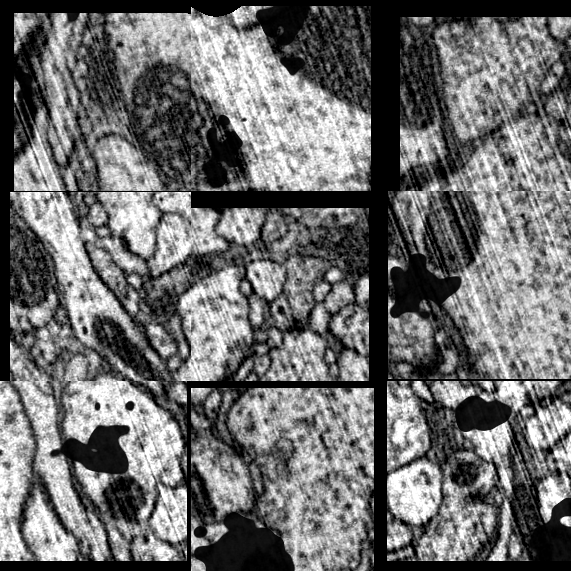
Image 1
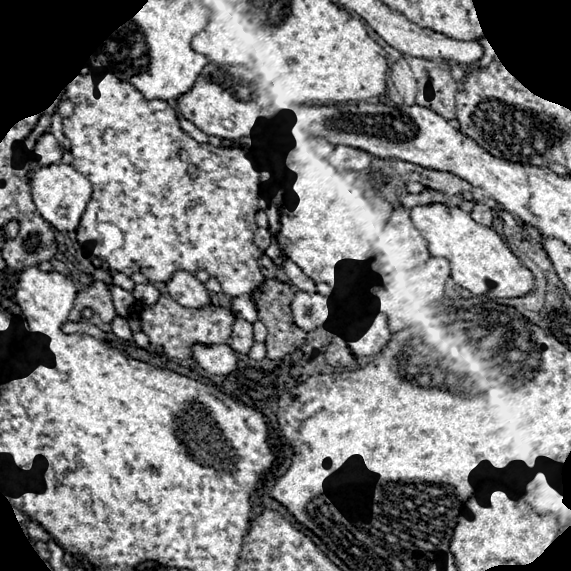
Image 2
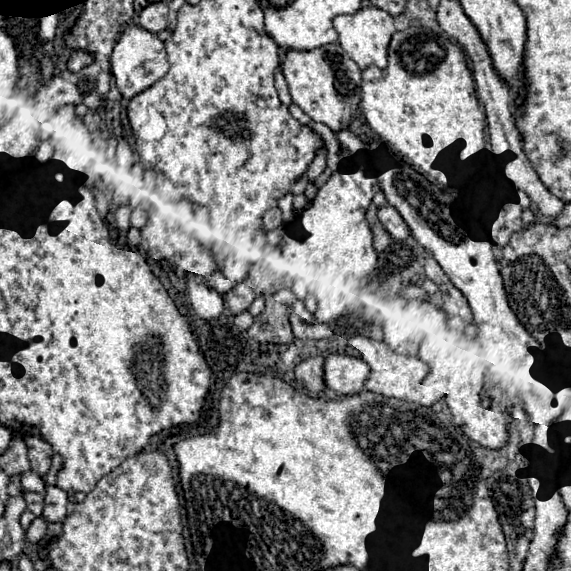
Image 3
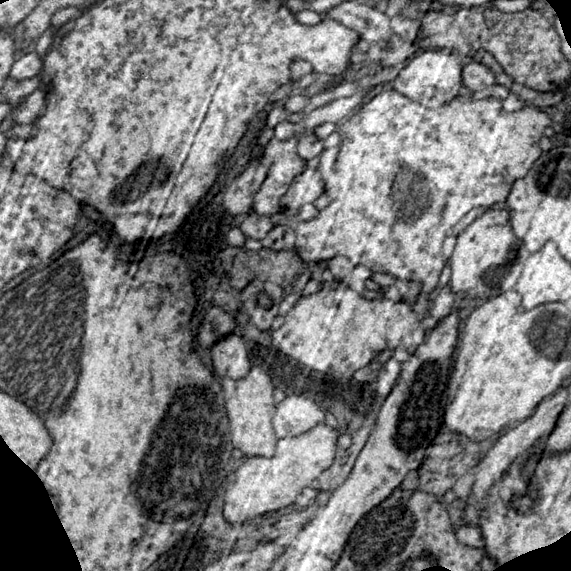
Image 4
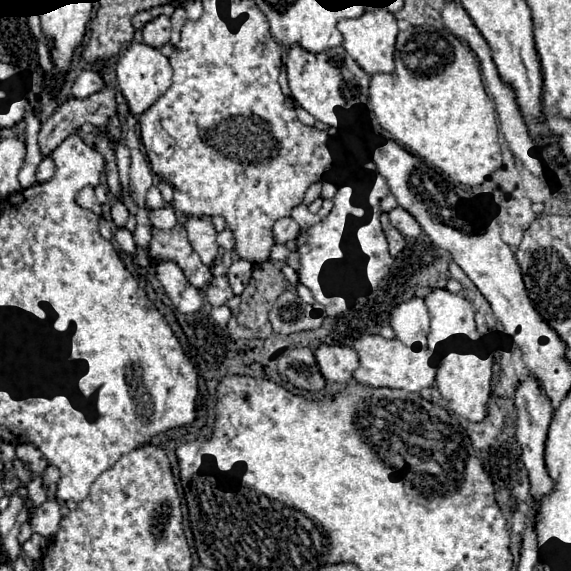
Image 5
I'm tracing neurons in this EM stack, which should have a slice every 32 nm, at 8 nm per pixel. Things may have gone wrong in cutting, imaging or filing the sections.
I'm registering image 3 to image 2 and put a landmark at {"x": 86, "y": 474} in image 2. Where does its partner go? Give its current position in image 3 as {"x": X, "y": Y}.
{"x": 34, "y": 319}

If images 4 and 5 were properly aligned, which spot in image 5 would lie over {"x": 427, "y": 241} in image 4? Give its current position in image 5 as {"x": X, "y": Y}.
{"x": 294, "y": 138}

